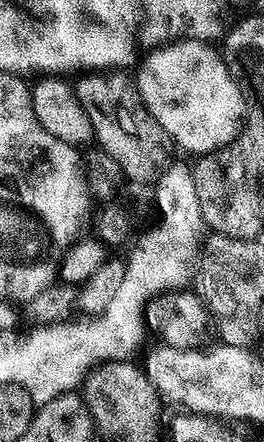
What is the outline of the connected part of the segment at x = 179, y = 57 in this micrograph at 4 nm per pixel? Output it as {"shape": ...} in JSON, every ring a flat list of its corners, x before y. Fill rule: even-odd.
{"shape":[[175,40,146,51,136,69,135,83,141,101,155,122,163,126,170,141,192,154,227,146,241,131,247,115,245,96,225,65,226,57,213,48,216,47,212,43,203,40]]}

